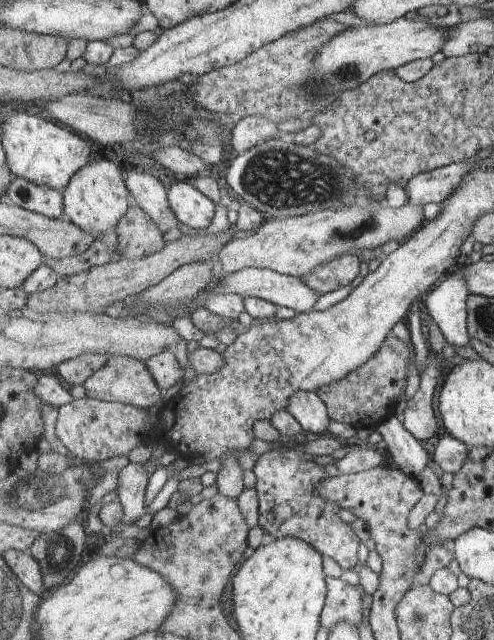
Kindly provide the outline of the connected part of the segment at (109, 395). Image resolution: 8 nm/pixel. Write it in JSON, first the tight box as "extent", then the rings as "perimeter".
{"extent":[84,354,161,409],"perimeter":[[[113,354],[105,365],[97,370],[84,383],[85,395],[105,401],[118,401],[131,404],[139,409],[159,408],[161,399],[159,385],[146,362],[137,358]]]}

